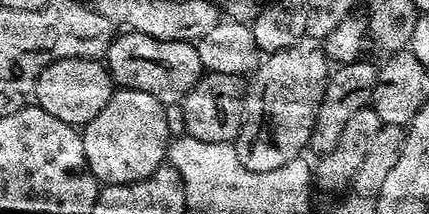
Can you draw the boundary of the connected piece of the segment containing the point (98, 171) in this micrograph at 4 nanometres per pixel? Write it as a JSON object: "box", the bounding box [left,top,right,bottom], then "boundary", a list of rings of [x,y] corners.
{"box":[82,88,172,186],"boundary":[[[119,88],[112,93],[109,104],[93,116],[86,126],[82,127],[83,147],[85,148],[85,160],[93,172],[95,179],[100,184],[108,186],[130,186],[132,182],[144,182],[153,172],[157,172],[159,167],[164,165],[169,154],[169,143],[172,136],[166,126],[166,105],[158,102],[149,92],[137,92]]]}

